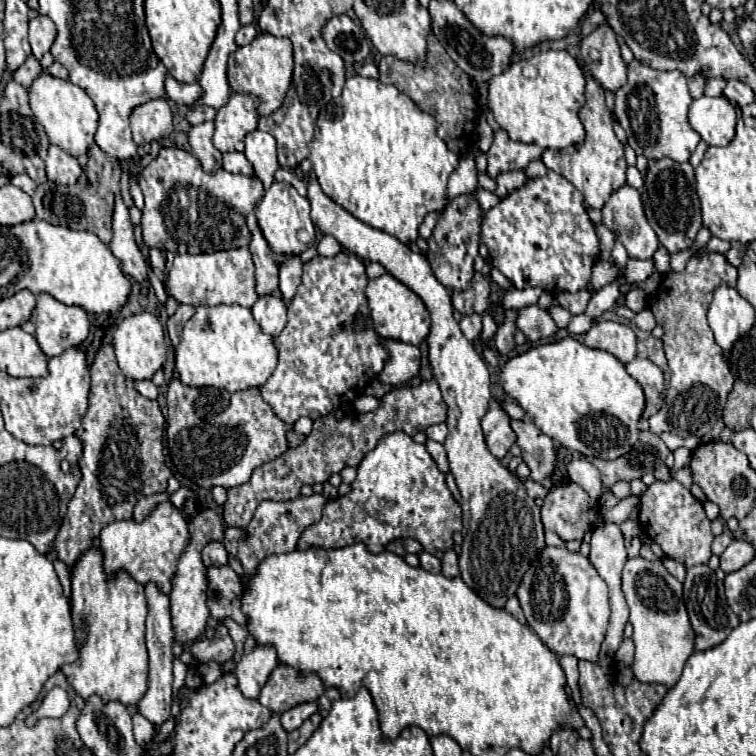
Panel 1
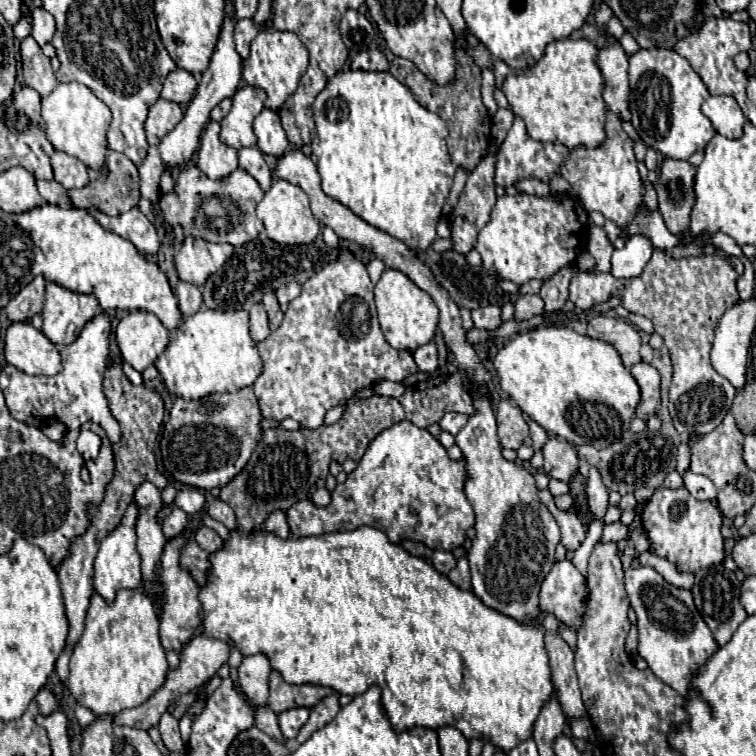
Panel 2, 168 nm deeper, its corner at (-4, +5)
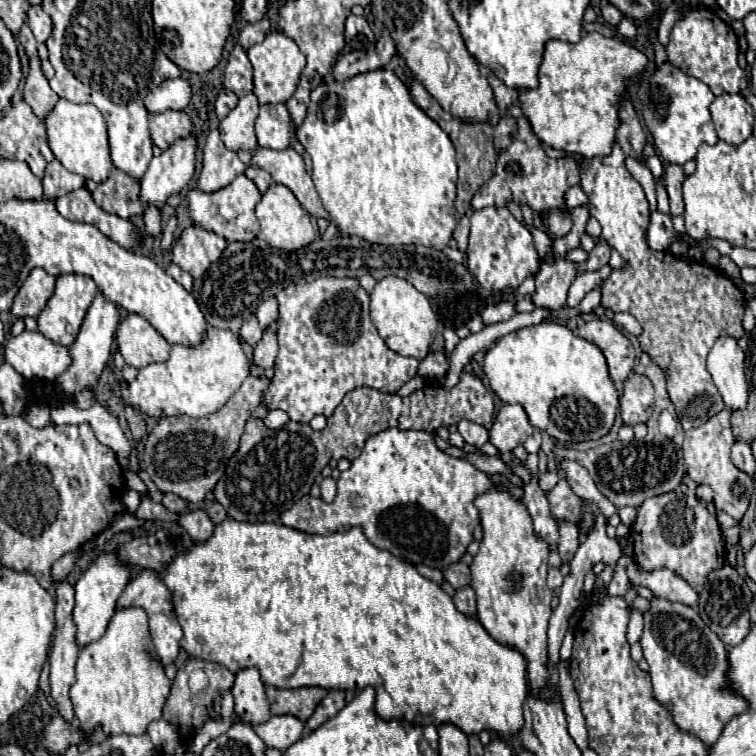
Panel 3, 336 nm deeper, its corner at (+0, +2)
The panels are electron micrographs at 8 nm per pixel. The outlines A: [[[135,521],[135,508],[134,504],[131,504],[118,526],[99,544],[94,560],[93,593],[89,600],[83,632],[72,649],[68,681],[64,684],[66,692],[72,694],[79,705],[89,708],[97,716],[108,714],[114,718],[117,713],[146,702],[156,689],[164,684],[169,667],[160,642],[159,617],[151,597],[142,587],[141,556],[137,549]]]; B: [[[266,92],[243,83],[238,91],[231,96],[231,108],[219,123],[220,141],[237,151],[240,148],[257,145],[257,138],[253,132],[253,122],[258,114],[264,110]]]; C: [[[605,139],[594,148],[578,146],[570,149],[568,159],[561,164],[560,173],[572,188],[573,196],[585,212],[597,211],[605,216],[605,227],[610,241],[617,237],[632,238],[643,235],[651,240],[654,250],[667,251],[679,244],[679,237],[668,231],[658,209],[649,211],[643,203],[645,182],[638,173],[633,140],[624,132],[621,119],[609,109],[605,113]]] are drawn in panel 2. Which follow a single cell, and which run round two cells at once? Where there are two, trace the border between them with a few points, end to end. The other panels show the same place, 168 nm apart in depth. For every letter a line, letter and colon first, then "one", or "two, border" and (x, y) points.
A: two, border (141, 586), (123, 587), (114, 595), (111, 601), (107, 601), (97, 592), (93, 591)
B: one
C: two, border (642, 203), (623, 226), (609, 218), (605, 219)

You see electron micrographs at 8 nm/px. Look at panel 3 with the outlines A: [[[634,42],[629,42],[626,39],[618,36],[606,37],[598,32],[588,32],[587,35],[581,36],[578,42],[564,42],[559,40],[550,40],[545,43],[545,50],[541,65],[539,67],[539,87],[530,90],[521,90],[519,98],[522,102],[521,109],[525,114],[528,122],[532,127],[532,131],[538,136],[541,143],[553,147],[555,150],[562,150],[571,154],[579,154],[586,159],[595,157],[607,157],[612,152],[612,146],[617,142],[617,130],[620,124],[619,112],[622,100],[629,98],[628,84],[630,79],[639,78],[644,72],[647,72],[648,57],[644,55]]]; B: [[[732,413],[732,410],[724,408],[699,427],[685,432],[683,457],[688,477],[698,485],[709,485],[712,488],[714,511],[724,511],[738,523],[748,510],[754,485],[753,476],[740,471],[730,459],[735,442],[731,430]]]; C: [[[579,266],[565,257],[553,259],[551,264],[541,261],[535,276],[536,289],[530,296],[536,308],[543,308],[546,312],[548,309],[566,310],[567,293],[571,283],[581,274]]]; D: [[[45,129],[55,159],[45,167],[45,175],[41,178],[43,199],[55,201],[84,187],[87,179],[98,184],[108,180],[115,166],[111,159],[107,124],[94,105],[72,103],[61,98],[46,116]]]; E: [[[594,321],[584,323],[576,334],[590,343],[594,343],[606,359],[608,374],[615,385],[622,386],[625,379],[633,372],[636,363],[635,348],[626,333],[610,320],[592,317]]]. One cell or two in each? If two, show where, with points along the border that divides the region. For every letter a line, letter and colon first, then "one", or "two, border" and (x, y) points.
A: one
B: one
C: one
D: two, border (55, 159), (72, 172), (86, 179)
E: one

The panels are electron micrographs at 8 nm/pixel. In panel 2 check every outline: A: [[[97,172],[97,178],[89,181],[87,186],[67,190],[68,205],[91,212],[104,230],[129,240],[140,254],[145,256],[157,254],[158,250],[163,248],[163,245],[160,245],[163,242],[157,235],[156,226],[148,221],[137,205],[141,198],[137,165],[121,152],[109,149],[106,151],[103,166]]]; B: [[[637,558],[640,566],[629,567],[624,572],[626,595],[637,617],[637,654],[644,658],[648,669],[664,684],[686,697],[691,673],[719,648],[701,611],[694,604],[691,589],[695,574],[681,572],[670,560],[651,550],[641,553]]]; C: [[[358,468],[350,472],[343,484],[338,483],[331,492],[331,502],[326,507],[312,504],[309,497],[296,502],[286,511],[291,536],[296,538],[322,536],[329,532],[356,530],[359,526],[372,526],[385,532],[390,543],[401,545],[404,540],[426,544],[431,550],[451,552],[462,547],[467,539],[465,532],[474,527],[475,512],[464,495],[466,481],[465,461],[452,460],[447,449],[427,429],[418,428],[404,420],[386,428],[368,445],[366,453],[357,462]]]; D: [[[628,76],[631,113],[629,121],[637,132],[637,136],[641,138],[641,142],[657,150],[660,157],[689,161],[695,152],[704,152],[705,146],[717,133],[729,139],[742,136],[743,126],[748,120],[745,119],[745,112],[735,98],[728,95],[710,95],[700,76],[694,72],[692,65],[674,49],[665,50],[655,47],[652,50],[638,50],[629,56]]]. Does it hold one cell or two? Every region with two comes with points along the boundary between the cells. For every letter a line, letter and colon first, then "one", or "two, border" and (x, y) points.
A: two, border (136, 206), (130, 207), (117, 215), (107, 215), (99, 210), (90, 211)
B: two, border (640, 565), (651, 565), (667, 581), (690, 590)
C: one
D: two, border (710, 96), (700, 105), (700, 110), (711, 123), (716, 133)

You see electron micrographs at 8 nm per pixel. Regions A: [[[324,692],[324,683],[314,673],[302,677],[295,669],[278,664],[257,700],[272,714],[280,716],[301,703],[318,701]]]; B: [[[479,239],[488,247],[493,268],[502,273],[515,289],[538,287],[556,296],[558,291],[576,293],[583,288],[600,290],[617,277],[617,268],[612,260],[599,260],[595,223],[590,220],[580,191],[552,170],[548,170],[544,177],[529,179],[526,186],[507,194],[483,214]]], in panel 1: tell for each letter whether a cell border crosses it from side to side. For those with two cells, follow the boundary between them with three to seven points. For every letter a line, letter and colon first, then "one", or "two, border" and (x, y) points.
A: one
B: two, border (599, 260), (590, 270), (590, 284), (593, 290)

